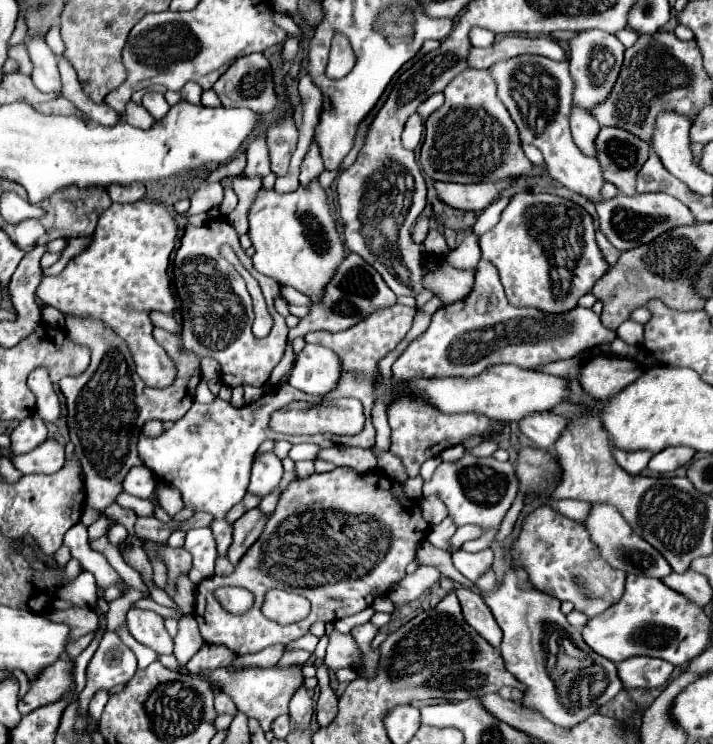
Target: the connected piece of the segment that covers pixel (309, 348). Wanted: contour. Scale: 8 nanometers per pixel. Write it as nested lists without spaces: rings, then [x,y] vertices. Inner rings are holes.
[[[306,344],[306,348],[296,356],[296,366],[288,380],[290,386],[314,394],[326,396],[332,392],[340,380],[340,358],[326,346]]]

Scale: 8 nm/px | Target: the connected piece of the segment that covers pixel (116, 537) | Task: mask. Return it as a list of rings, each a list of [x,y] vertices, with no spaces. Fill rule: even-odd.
[[[114,524],[108,532],[108,538],[112,544],[122,544],[126,540],[126,536],[128,536],[128,530],[122,524]]]

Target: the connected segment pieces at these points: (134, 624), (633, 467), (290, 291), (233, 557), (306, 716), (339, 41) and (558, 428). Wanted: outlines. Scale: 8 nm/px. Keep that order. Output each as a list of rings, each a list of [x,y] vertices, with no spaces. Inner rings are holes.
[[[130,608],[128,610],[128,630],[144,646],[158,654],[172,654],[172,638],[166,632],[164,618],[150,610]]]
[[[610,446],[610,450],[612,450],[612,454],[614,454],[614,460],[626,470],[626,472],[630,472],[630,474],[640,474],[644,468],[646,468],[646,464],[648,464],[648,460],[654,456],[652,452],[644,452],[644,450],[636,450],[636,452],[624,452],[624,450],[620,450],[620,448],[616,448],[616,446]]]
[[[286,286],[284,290],[282,290],[282,296],[286,298],[286,302],[288,304],[296,304],[296,306],[308,306],[310,304],[310,300],[304,296],[304,294],[300,294],[300,292],[296,292],[294,288],[290,288],[290,286]]]
[[[260,508],[248,510],[240,520],[234,522],[234,542],[228,550],[228,558],[234,566],[248,552],[248,548],[256,542],[256,538],[260,538],[266,522],[268,522],[268,514],[260,512]]]
[[[302,684],[294,690],[294,696],[290,700],[290,718],[294,720],[296,728],[304,728],[310,722],[310,718],[314,714],[312,696],[314,696],[314,690],[306,688],[306,684]]]
[[[336,34],[332,38],[330,62],[328,62],[326,74],[330,78],[342,78],[342,76],[346,76],[352,70],[354,62],[356,62],[356,57],[354,52],[352,52],[352,46],[350,46],[348,38],[342,36],[342,34]]]
[[[540,412],[520,420],[520,432],[526,434],[536,448],[552,448],[568,424],[570,420],[564,416],[556,416],[552,412]]]

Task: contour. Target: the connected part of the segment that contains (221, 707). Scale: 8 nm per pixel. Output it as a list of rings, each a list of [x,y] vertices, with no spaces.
[[[222,690],[216,692],[216,712],[218,714],[226,714],[226,712],[236,714],[236,706],[234,706],[232,698],[228,698],[228,694],[224,694]]]

